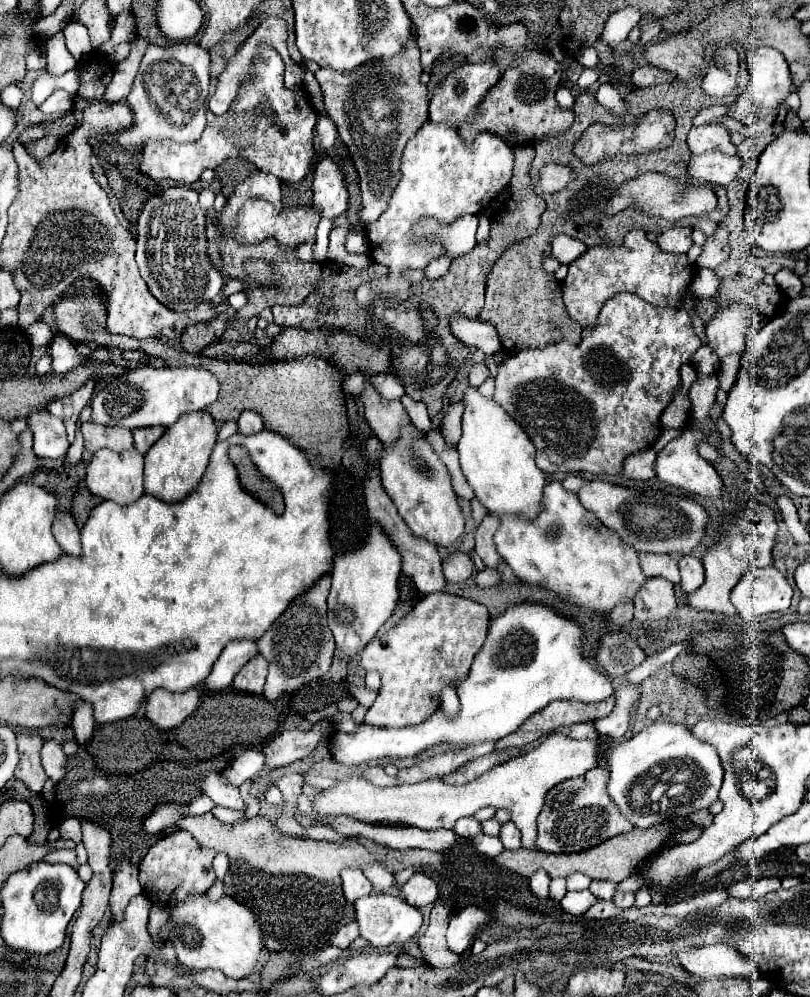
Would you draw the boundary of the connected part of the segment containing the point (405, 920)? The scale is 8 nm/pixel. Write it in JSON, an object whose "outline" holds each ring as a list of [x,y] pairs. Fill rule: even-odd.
{"outline":[[[370,894],[366,898],[358,898],[354,902],[356,922],[360,928],[360,938],[368,940],[376,948],[386,948],[390,944],[404,944],[414,938],[422,926],[422,914],[418,908],[406,904],[400,896],[390,894]]]}

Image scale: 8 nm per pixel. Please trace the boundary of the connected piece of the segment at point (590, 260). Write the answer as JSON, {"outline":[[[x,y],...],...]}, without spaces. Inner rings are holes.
{"outline":[[[630,230],[620,246],[588,248],[578,260],[568,266],[568,276],[562,282],[564,304],[568,314],[582,326],[592,326],[604,302],[620,292],[638,294],[652,306],[678,308],[690,288],[696,264],[688,262],[686,254],[666,254],[656,242],[646,238],[644,230]]]}

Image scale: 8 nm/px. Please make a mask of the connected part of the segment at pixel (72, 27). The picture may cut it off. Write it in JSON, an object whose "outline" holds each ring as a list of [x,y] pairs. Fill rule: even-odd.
{"outline":[[[68,22],[66,28],[64,28],[64,36],[66,36],[68,50],[74,54],[74,58],[78,62],[86,60],[94,52],[94,48],[90,44],[90,38],[88,38],[88,28],[84,24]]]}

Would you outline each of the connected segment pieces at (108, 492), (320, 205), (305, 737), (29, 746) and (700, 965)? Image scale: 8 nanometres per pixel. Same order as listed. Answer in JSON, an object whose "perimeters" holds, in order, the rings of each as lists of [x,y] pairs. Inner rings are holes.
{"perimeters":[[[[130,448],[126,452],[114,452],[114,450],[98,450],[94,452],[88,468],[86,468],[86,486],[88,490],[102,498],[102,500],[112,500],[116,504],[132,504],[136,502],[142,494],[144,494],[144,488],[142,488],[142,470],[144,468],[144,456],[136,450],[136,448]]],[[[330,156],[320,158],[320,162],[316,164],[312,192],[314,208],[318,208],[324,218],[336,218],[346,212],[348,192],[344,186],[344,176]]],[[[330,722],[326,726],[318,724],[310,732],[302,730],[284,730],[276,734],[270,744],[262,750],[266,756],[266,766],[272,768],[282,768],[288,766],[296,760],[306,758],[320,742],[320,738],[330,732]]],[[[20,732],[18,734],[18,754],[20,754],[20,764],[14,772],[16,780],[22,780],[32,792],[40,792],[46,774],[40,764],[40,748],[42,748],[42,738],[34,732]]],[[[728,944],[676,950],[676,960],[700,978],[756,978],[760,972]]]]}

